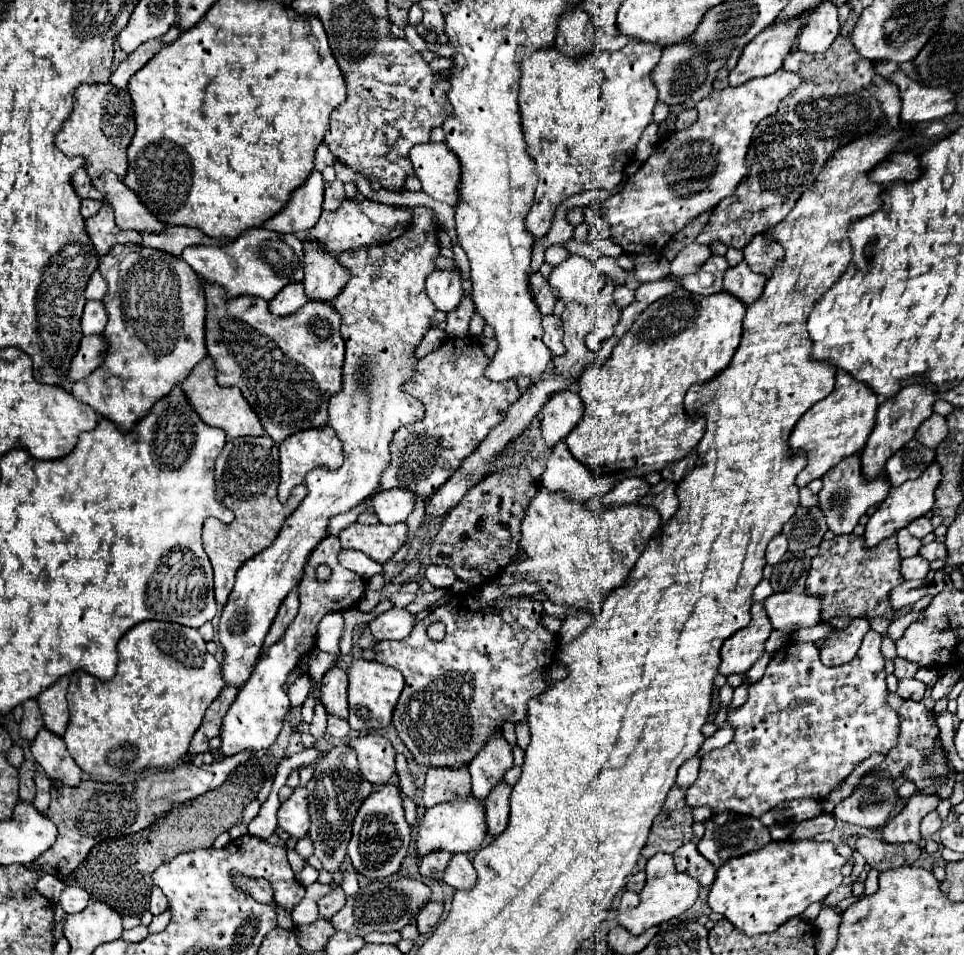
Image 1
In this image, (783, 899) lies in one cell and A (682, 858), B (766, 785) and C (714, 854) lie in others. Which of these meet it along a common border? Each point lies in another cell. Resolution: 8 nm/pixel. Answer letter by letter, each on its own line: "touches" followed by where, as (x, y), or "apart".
A: touches (714, 877)
B: apart
C: touches (745, 853)

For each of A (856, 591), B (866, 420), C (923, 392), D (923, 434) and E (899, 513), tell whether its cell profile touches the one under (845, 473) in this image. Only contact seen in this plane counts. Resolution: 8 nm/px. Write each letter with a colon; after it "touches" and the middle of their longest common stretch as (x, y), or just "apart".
A: touches (844, 534)
B: touches (838, 462)
C: touches (863, 473)
D: apart
E: touches (885, 497)

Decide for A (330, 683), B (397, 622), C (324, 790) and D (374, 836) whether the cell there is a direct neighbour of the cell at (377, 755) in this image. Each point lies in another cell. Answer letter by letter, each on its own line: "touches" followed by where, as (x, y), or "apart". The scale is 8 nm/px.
A: apart
B: apart
C: touches (358, 764)
D: touches (383, 784)

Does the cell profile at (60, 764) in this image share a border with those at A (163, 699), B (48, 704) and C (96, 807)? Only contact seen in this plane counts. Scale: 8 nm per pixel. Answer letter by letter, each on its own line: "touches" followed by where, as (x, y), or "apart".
A: touches (71, 755)
B: touches (52, 731)
C: touches (65, 783)

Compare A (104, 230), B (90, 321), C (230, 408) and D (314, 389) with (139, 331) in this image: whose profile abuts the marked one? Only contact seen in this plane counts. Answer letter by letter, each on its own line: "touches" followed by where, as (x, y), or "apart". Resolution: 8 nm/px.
A: touches (118, 244)
B: touches (107, 316)
C: touches (192, 368)
D: touches (204, 318)

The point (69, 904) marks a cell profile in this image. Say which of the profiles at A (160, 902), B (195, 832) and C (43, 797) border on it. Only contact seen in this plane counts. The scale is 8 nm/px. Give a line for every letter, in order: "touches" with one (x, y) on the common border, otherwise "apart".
A: apart
B: touches (81, 888)
C: apart

